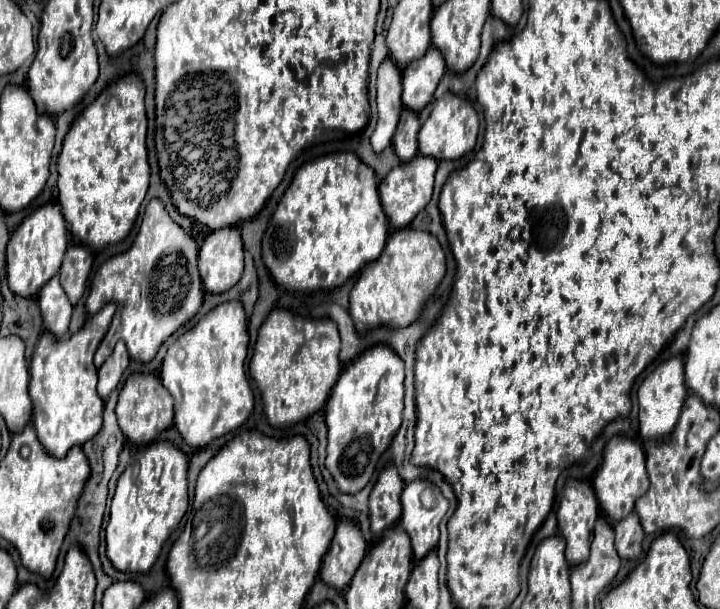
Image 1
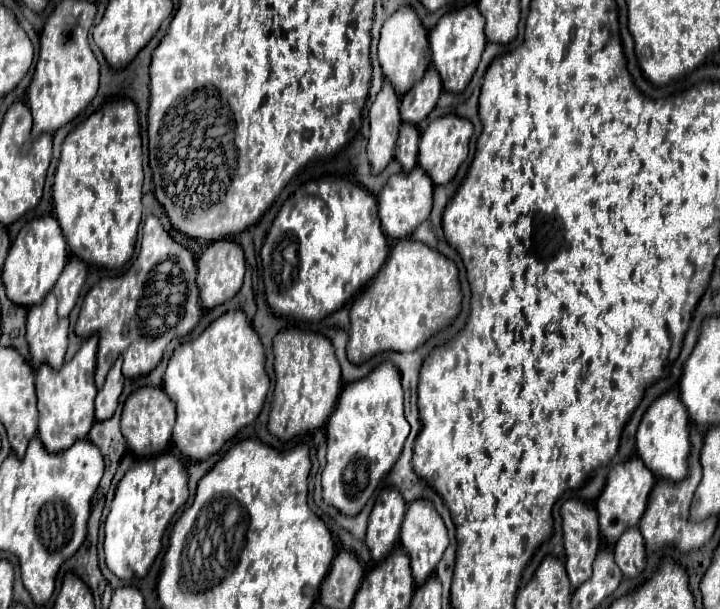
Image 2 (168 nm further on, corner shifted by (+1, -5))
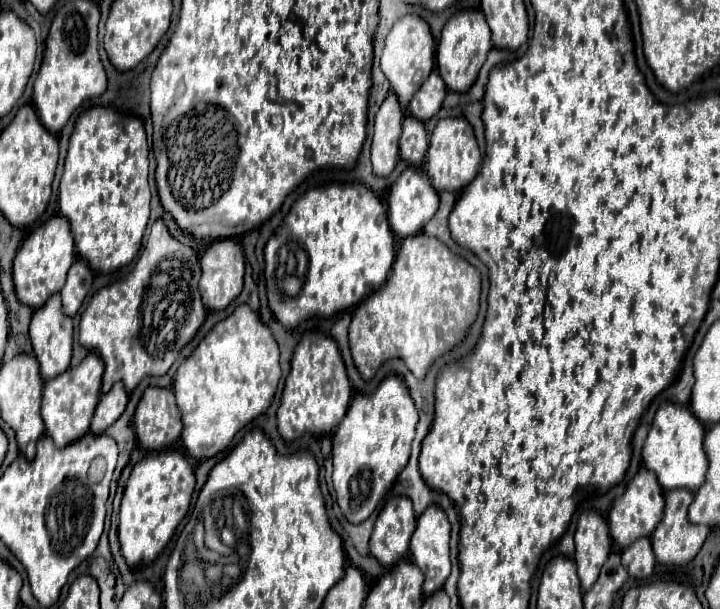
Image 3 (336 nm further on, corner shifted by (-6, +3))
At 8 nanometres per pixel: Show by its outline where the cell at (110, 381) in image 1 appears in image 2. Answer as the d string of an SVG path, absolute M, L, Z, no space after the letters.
M119 356L115 360L115 364L111 366L103 388L97 392L97 398L95 398L95 418L97 420L111 418L117 408L117 402L119 402L119 396L123 390L123 382L125 382L125 378L121 374L121 366L123 366L123 358Z

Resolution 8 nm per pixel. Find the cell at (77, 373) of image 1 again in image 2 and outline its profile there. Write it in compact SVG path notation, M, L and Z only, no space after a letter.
M93 334L83 340L81 348L75 356L61 366L61 370L51 368L49 364L41 364L35 372L35 388L37 388L37 406L39 406L39 430L37 436L43 442L45 450L57 454L73 446L75 440L87 440L87 434L95 422L95 354L97 354L99 336Z

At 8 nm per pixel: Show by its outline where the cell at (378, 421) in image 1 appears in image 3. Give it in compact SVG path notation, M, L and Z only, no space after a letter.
M398 376L384 378L370 398L354 396L344 420L332 438L332 480L338 496L338 506L342 508L342 514L348 522L360 524L376 510L378 502L394 484L410 458L416 424L418 412L408 388Z

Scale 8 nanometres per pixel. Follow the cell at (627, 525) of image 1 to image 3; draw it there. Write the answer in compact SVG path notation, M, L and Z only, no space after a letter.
M648 538L636 540L632 546L622 550L622 566L632 578L648 578L654 572L656 556Z

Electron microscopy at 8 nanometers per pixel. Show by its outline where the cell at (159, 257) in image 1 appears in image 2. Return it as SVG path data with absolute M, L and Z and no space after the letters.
M147 216L143 224L141 252L129 270L121 276L99 280L83 300L77 336L87 338L99 334L95 384L103 386L107 370L113 366L117 354L123 354L123 376L135 378L149 374L163 356L163 350L173 338L185 336L199 322L203 310L195 282L195 258L183 244L165 234L155 216Z

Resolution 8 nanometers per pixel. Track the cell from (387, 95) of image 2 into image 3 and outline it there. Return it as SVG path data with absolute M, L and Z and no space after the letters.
M390 92L382 102L376 122L374 122L374 138L372 138L372 166L376 176L390 176L398 162L398 136L402 130L404 110L400 108L398 98Z

